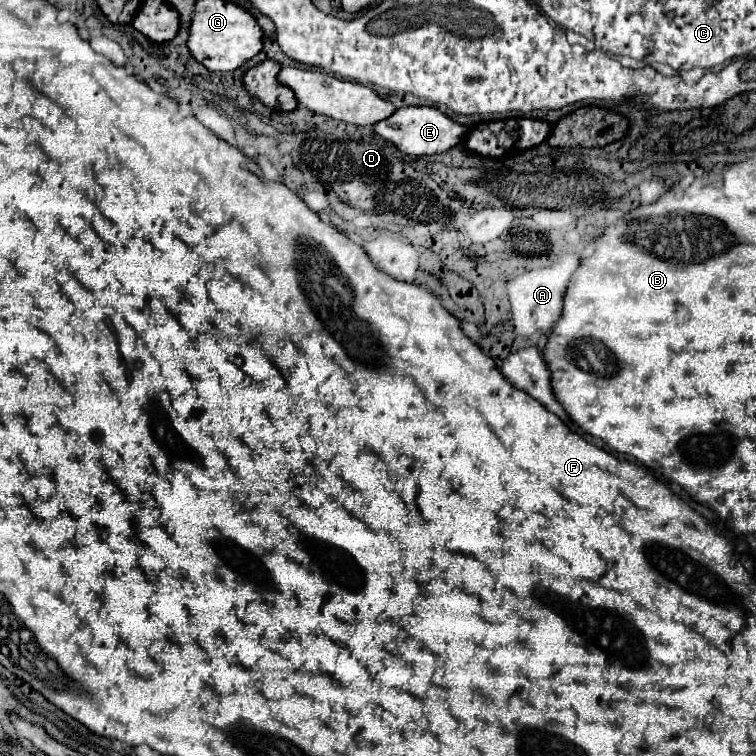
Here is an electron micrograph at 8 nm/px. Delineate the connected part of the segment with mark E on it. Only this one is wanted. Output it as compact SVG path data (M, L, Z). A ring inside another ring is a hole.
M429 106L399 108L387 120L375 124L375 132L381 138L385 138L387 142L393 142L403 154L409 154L409 156L431 156L431 154L447 152L453 146L461 144L469 134L469 130L471 126L457 124L455 120L445 116L439 108L429 108Z

